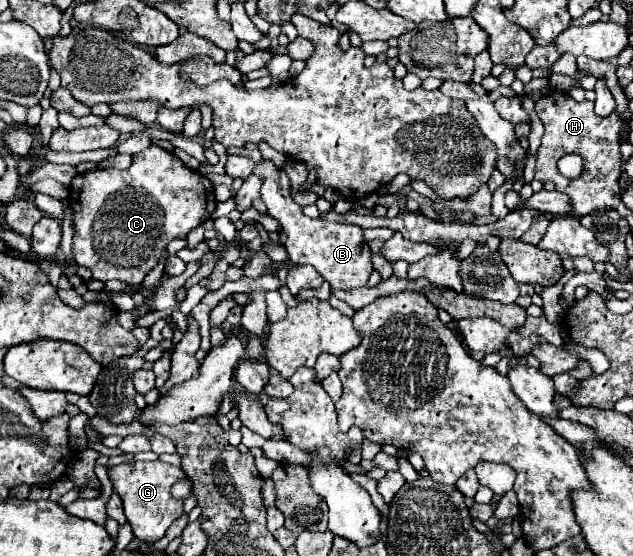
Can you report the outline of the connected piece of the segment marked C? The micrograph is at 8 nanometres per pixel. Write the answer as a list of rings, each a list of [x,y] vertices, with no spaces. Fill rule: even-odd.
[[[154,144],[144,152],[136,154],[128,170],[98,168],[76,174],[76,178],[70,182],[68,194],[68,202],[74,214],[72,254],[76,264],[90,268],[94,280],[120,280],[130,286],[140,286],[146,274],[160,262],[170,240],[184,238],[190,230],[194,230],[212,216],[216,208],[212,192],[214,186],[206,176],[190,170],[176,154]]]

